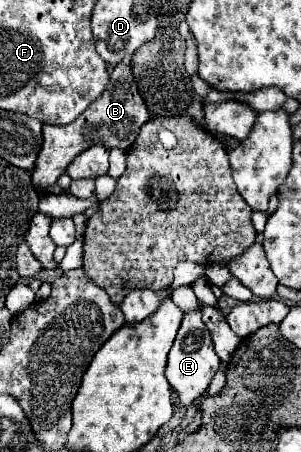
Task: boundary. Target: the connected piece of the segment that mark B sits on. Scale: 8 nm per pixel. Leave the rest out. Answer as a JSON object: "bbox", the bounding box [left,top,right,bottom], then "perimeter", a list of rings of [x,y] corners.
{"bbox":[30,63,150,191],"perimeter":[[[122,63],[116,65],[114,71],[110,73],[110,81],[108,81],[104,93],[76,121],[72,121],[70,125],[62,125],[62,127],[56,127],[56,125],[42,127],[44,143],[38,153],[36,167],[30,173],[34,187],[38,187],[40,191],[46,191],[48,187],[56,185],[58,177],[66,173],[66,167],[70,165],[70,161],[92,145],[100,143],[110,149],[118,147],[118,149],[126,151],[134,143],[140,127],[148,119],[150,119],[150,113],[144,105],[144,99],[138,95],[130,67],[122,65]]]}

